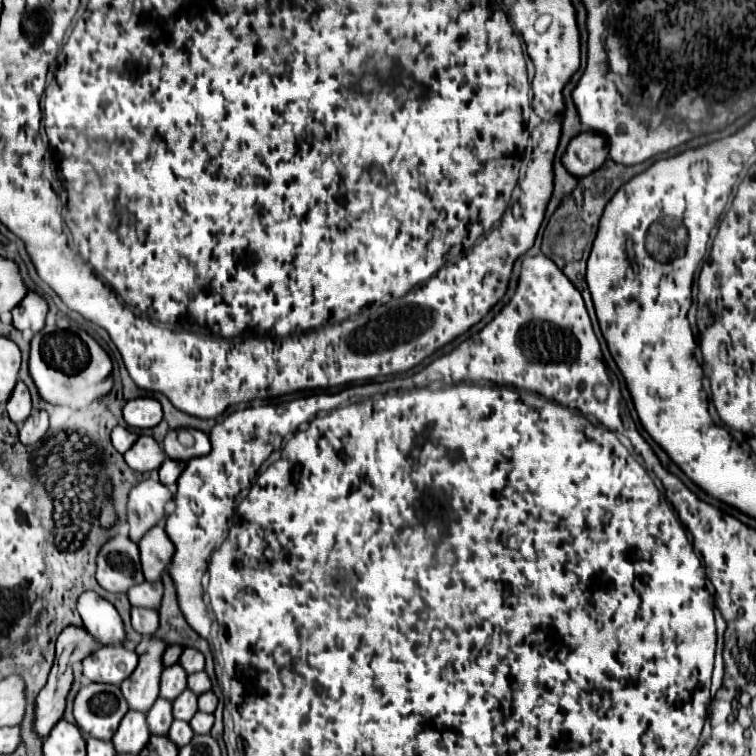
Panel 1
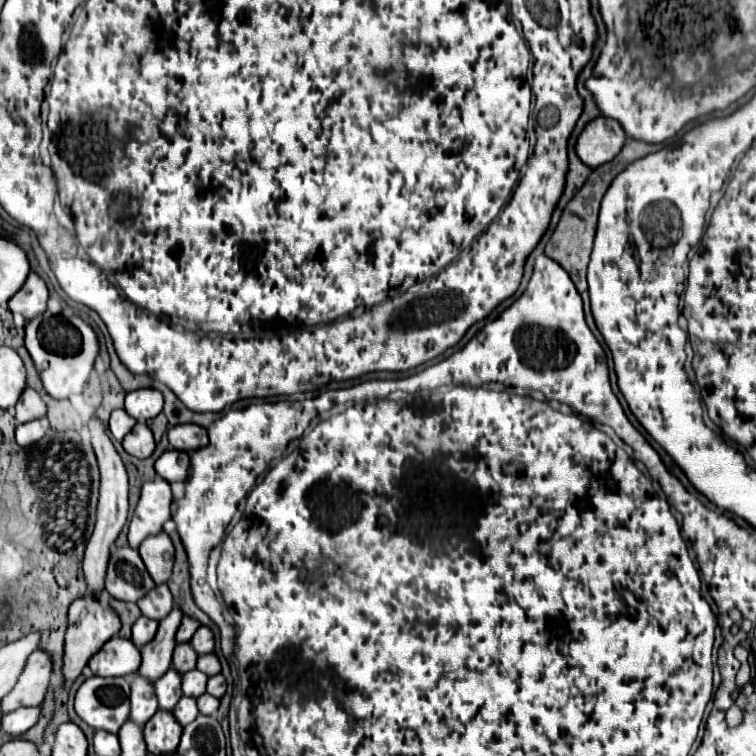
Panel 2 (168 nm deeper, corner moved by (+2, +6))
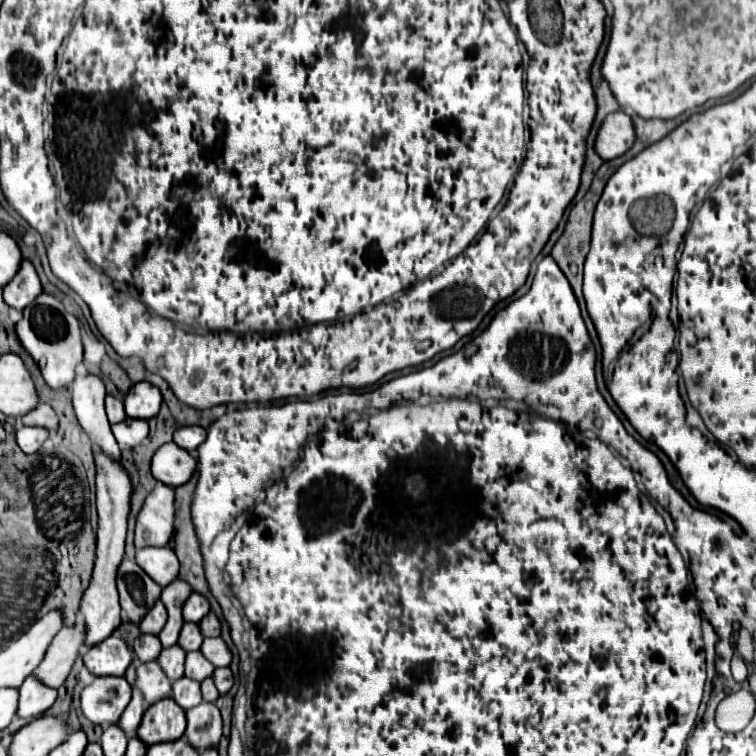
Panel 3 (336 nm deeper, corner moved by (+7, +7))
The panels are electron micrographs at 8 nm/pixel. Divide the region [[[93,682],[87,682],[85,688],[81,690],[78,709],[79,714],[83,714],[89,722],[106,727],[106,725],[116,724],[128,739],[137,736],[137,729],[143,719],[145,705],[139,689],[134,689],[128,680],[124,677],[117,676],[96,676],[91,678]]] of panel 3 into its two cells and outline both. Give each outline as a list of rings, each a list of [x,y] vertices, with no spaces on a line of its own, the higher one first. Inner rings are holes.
[[[96,676],[81,690],[78,709],[89,722],[106,727],[118,725],[119,718],[132,698],[132,685],[124,677]]]
[[[133,688],[131,702],[129,702],[118,721],[119,728],[128,736],[128,739],[133,739],[133,737],[137,736],[137,729],[141,724],[145,710],[139,689]]]

